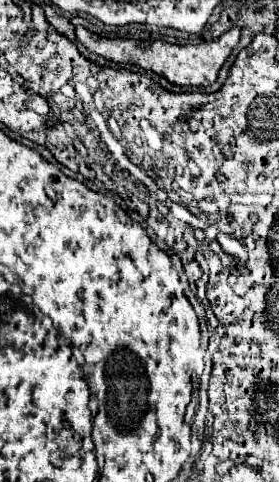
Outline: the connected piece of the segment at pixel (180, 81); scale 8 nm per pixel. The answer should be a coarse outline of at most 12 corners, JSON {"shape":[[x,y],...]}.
{"shape":[[76,27],[96,55],[208,87],[238,45],[240,27],[200,45],[108,39]]}

